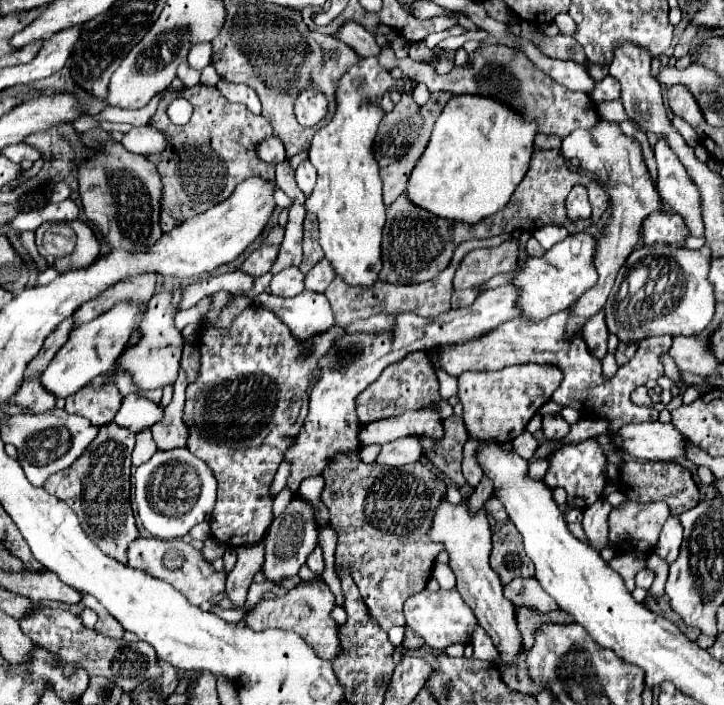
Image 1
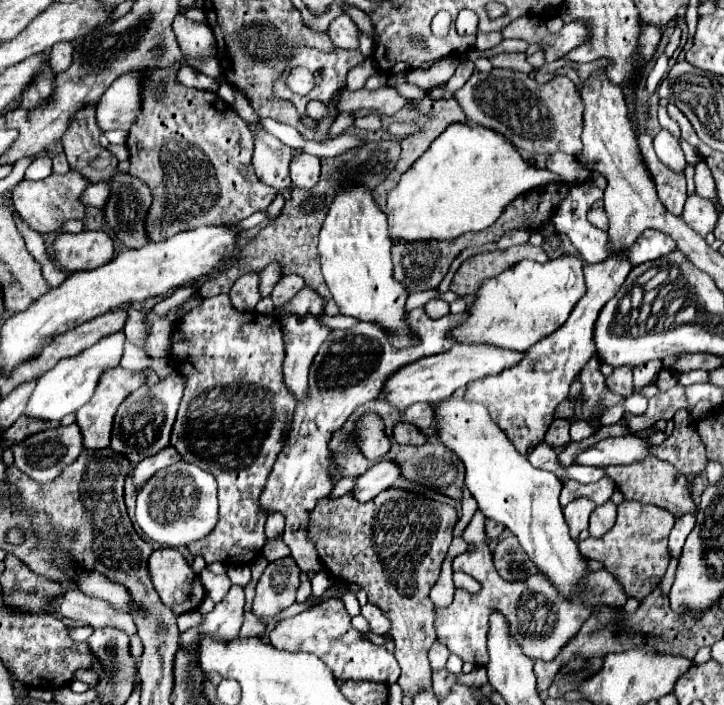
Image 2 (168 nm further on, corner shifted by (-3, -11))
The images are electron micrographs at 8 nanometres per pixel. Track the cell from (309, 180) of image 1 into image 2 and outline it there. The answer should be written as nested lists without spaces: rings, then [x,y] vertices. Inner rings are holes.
[[[300,154],[292,158],[290,178],[296,188],[312,188],[320,178],[320,158],[310,154]]]

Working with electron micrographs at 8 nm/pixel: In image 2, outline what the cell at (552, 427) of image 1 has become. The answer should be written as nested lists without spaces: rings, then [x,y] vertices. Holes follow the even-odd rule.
[[[554,420],[544,436],[544,442],[552,448],[564,448],[566,444],[570,444],[570,434],[568,434],[570,422],[568,420]]]

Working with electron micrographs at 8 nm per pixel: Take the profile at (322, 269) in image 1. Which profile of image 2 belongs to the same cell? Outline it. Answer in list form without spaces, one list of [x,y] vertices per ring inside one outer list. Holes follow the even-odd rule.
[[[304,286],[288,304],[280,308],[280,312],[294,312],[294,314],[320,314],[324,308],[324,298],[318,292],[312,292],[312,288]]]

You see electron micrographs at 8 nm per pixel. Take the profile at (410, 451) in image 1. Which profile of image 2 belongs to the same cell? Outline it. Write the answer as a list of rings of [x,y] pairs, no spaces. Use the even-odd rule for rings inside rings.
[[[388,460],[376,462],[366,474],[362,474],[356,480],[354,496],[360,502],[368,502],[368,500],[376,498],[382,490],[390,488],[400,476],[402,476],[402,472],[400,472],[400,466],[398,464],[388,462]]]

